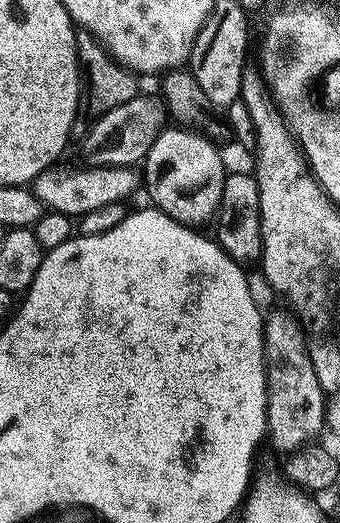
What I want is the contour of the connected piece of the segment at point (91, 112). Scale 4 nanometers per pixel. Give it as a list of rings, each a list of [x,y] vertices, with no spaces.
[[[79,31],[77,38],[78,114],[70,127],[70,135],[75,141],[81,142],[99,120],[104,119],[112,110],[116,110],[116,106],[124,106],[124,102],[139,95],[140,82],[132,82],[134,74],[118,64],[90,32]]]

